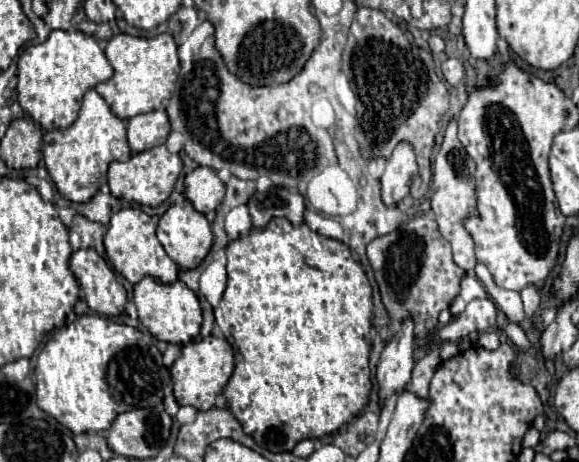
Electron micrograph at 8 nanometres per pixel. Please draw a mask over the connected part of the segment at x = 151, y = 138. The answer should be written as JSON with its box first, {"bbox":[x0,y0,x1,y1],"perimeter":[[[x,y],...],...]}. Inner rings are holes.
{"bbox":[128,110,170,152],"perimeter":[[[164,110],[138,114],[128,120],[128,144],[132,152],[144,152],[160,146],[170,134],[170,122]]]}

